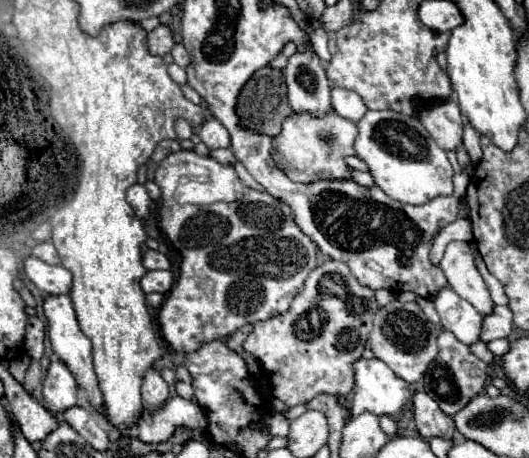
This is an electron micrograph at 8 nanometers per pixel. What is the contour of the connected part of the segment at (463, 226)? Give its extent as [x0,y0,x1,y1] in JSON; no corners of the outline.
[429,219,473,265]

